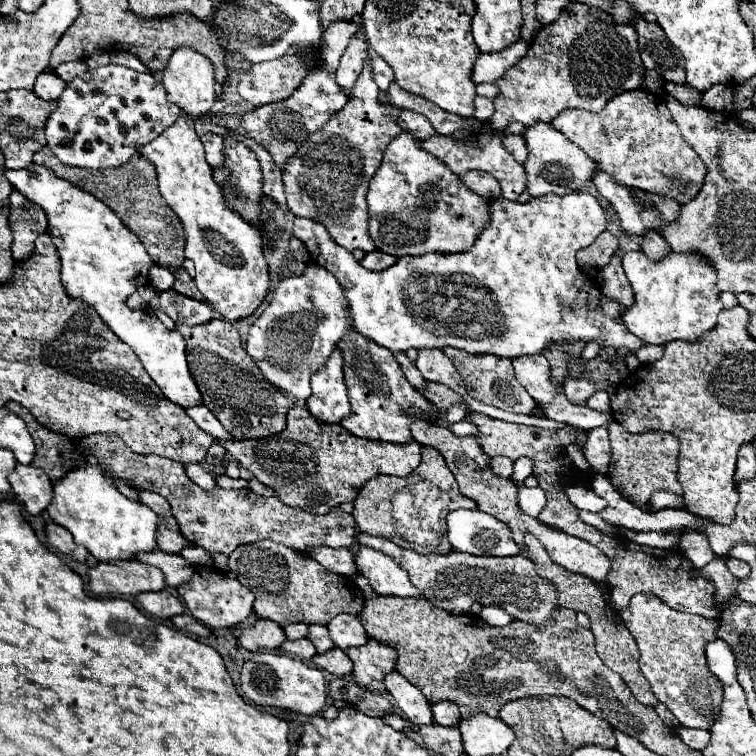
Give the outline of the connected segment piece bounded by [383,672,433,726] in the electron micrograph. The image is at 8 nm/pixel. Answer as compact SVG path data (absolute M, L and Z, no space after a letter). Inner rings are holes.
M391 672L383 678L385 690L395 698L397 708L403 710L403 714L415 724L415 726L427 726L431 722L431 708L425 696L417 686L413 686L409 680L405 680L399 672Z

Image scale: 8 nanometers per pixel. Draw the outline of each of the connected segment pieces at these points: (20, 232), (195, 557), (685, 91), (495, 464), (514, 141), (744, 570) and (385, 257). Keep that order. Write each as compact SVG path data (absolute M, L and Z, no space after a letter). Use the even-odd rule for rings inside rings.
M17 190L11 194L11 214L9 214L11 230L15 240L11 244L13 258L17 262L29 258L35 252L35 238L47 232L47 216L45 212L21 196Z
M189 546L189 548L183 548L181 552L179 552L189 564L203 564L203 566L213 566L213 562L209 560L209 554L203 550L203 548L199 548L199 546Z
M665 82L665 92L667 92L669 96L673 96L675 100L679 100L681 104L687 104L687 106L701 106L701 92L697 92L695 88L689 88L687 82L685 82L685 84Z
M497 456L497 458L491 458L491 470L501 476L501 478L511 478L513 474L513 462L511 460L505 460L503 456Z
M503 134L503 146L507 148L507 152L517 160L517 162L525 162L527 160L527 148L525 148L525 140L521 140L519 134Z
M725 558L725 562L727 562L727 566L729 566L729 570L731 570L731 574L735 576L735 578L745 578L745 576L749 576L749 572L751 572L751 568L749 568L749 564L745 564L745 562L741 562L741 560L735 560L735 558Z
M373 250L373 252L365 254L365 258L361 260L361 266L363 266L363 268L367 268L367 270L377 272L377 270L385 270L385 268L393 266L395 262L397 262L397 258L395 258L395 256L389 256L389 254L383 254L383 252Z

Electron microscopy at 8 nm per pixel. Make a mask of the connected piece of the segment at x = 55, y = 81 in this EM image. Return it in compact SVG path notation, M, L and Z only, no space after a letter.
M43 72L35 83L35 94L41 100L57 100L65 88L67 82L63 82L55 72Z

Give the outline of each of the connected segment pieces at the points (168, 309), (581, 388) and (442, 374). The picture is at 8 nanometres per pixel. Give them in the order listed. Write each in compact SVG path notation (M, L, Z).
M175 290L161 292L161 308L167 316L171 316L173 322L183 324L205 324L213 318L213 308L207 302L197 302L193 298L181 296Z
M569 378L565 382L565 396L573 404L585 404L597 392L595 382L589 378Z
M439 348L419 350L415 366L425 376L425 380L441 382L441 384L453 388L455 392L465 394L465 386L461 384L461 376L457 376L457 370L453 368L451 360L443 354L443 350L439 350Z

